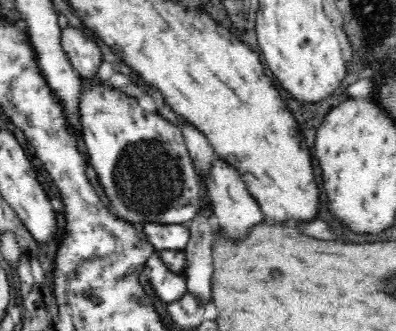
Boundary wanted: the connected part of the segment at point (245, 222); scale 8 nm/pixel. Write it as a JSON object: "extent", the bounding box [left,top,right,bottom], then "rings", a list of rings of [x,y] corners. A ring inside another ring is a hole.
{"extent":[206,158,264,240],"rings":[[[217,158],[217,162],[211,163],[211,169],[206,176],[207,193],[213,207],[215,224],[223,236],[233,240],[240,240],[250,227],[264,223],[261,207],[248,193],[245,181],[233,168],[233,165]]]}

